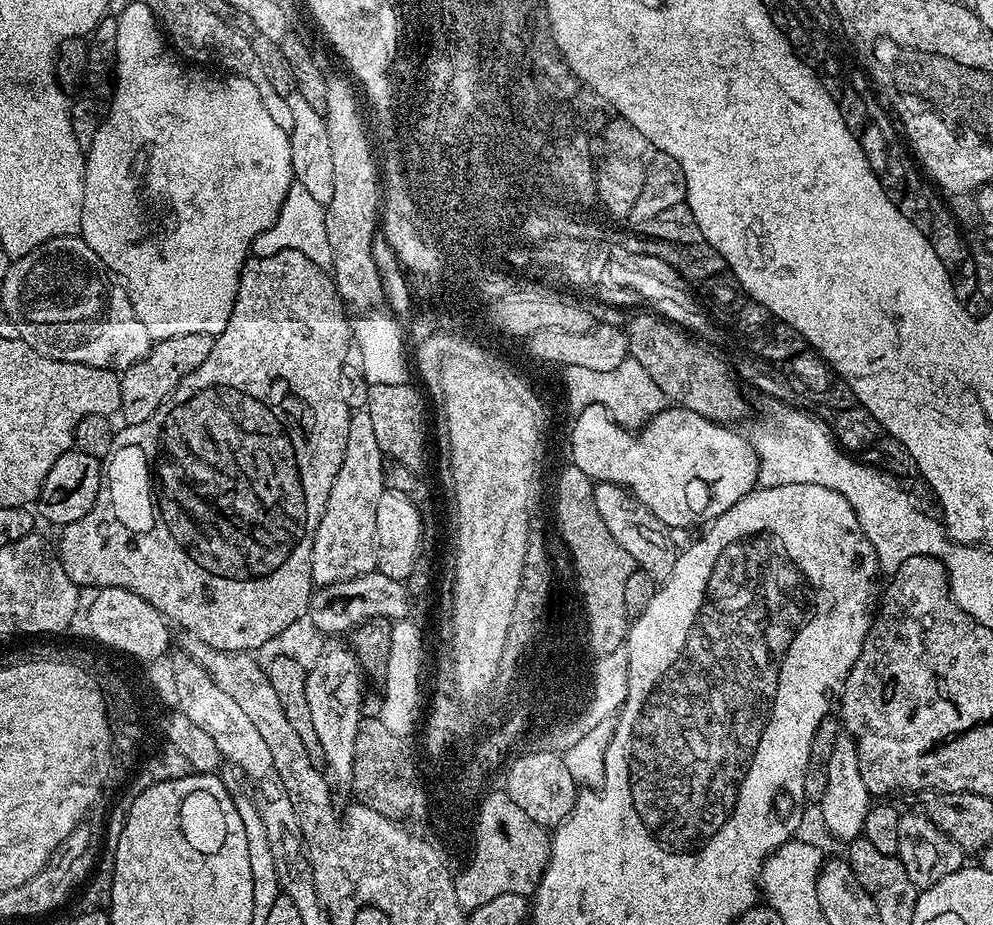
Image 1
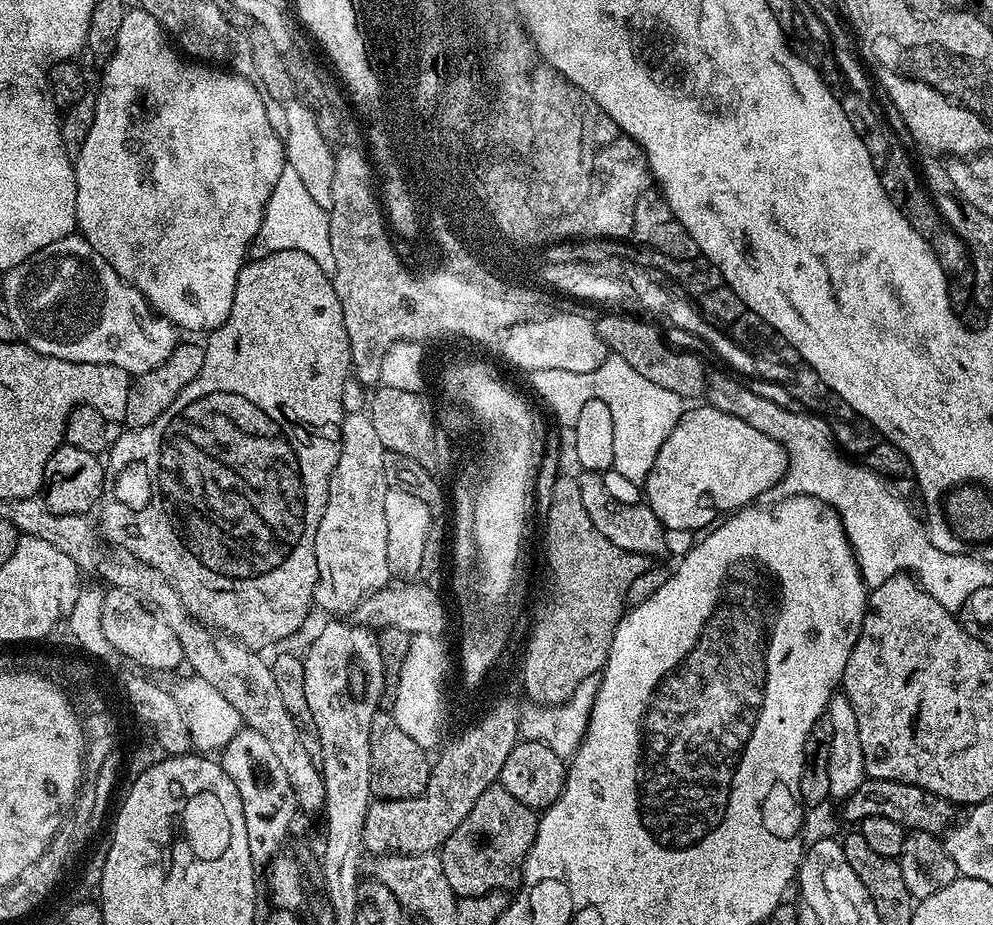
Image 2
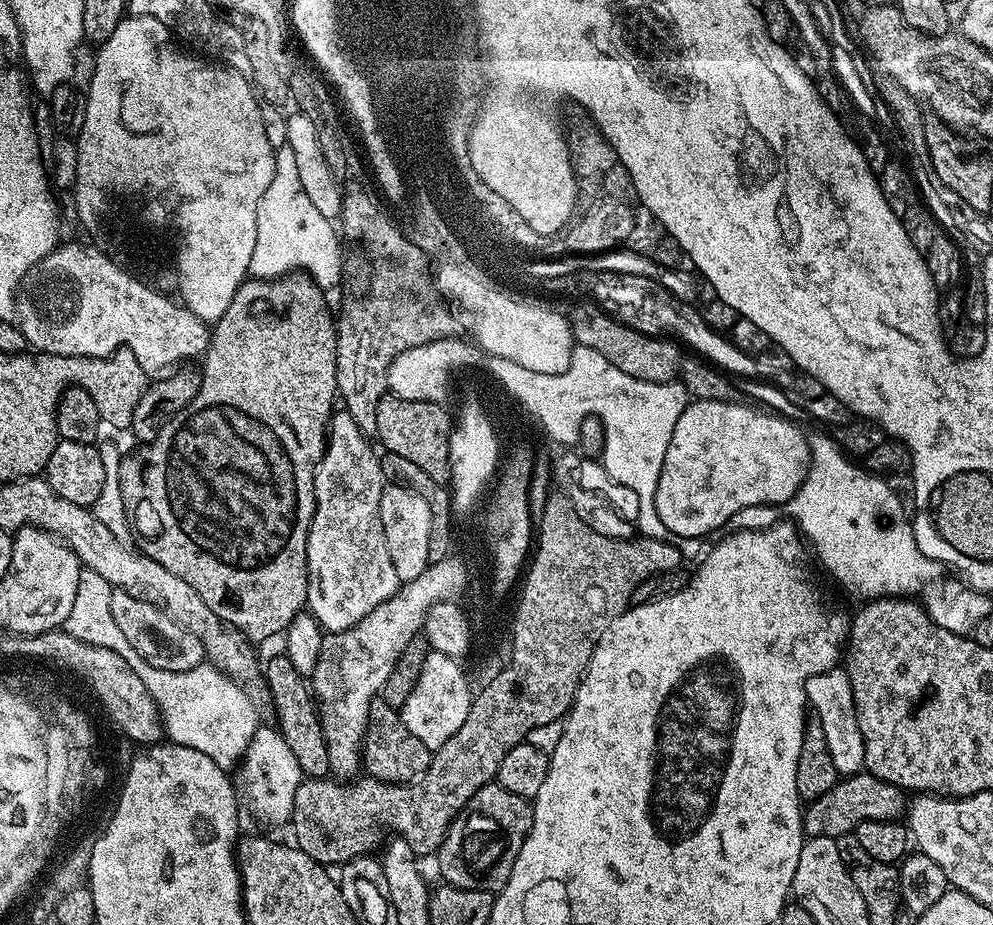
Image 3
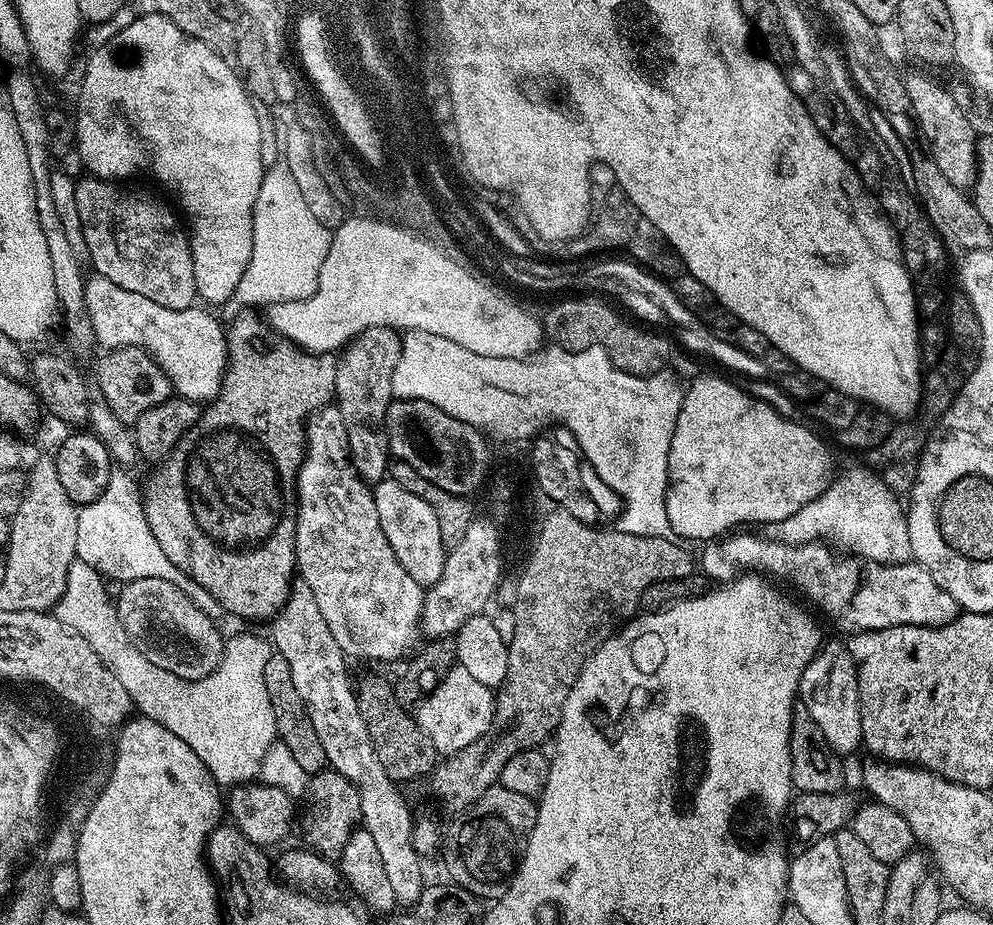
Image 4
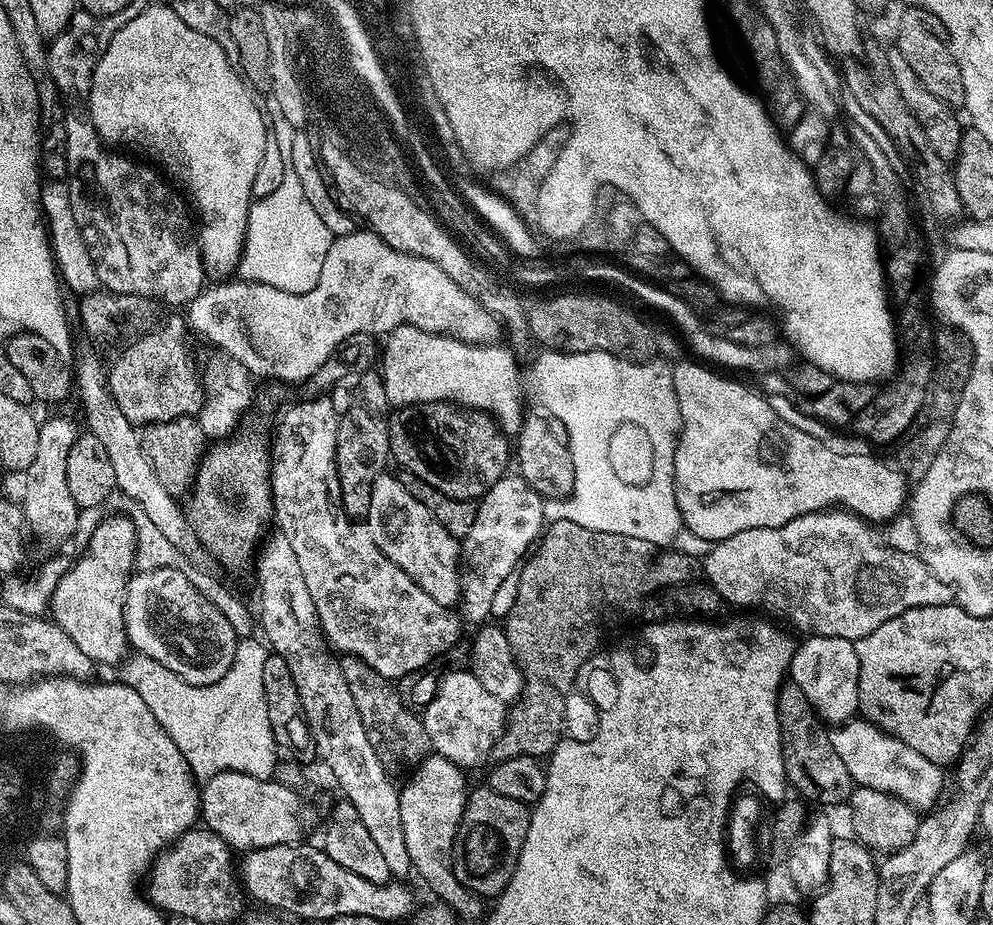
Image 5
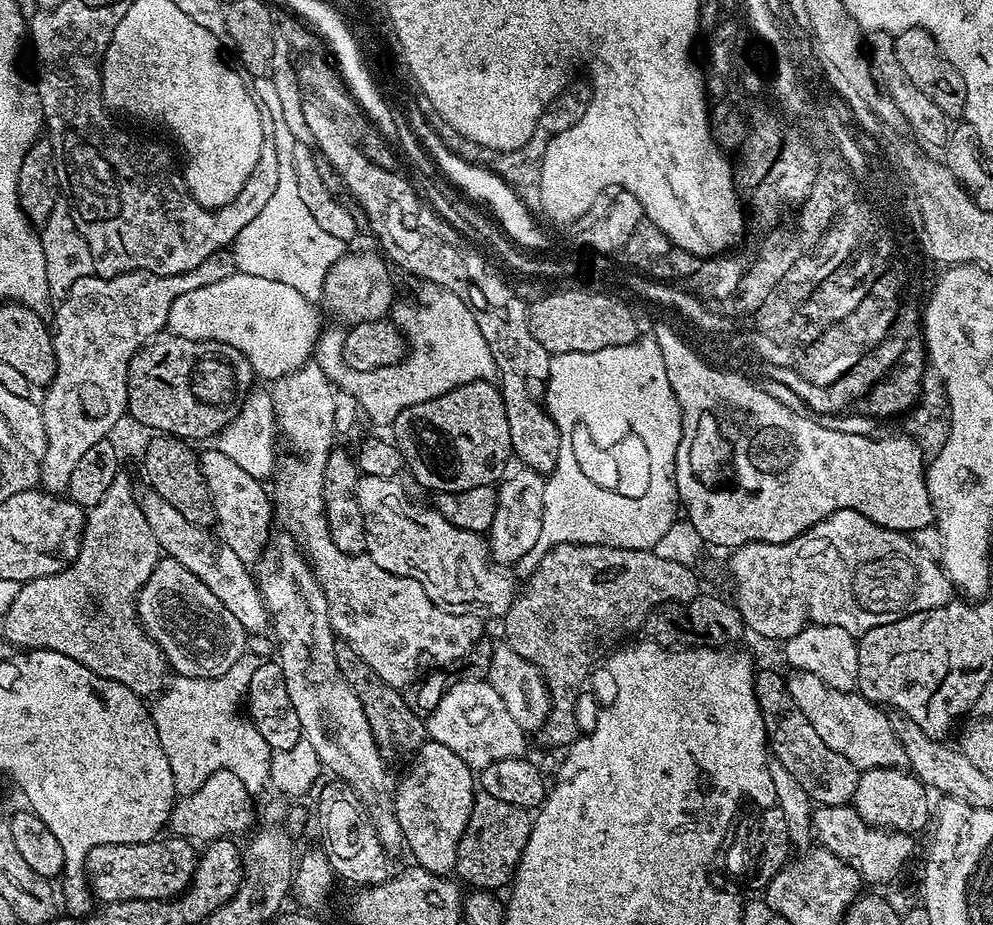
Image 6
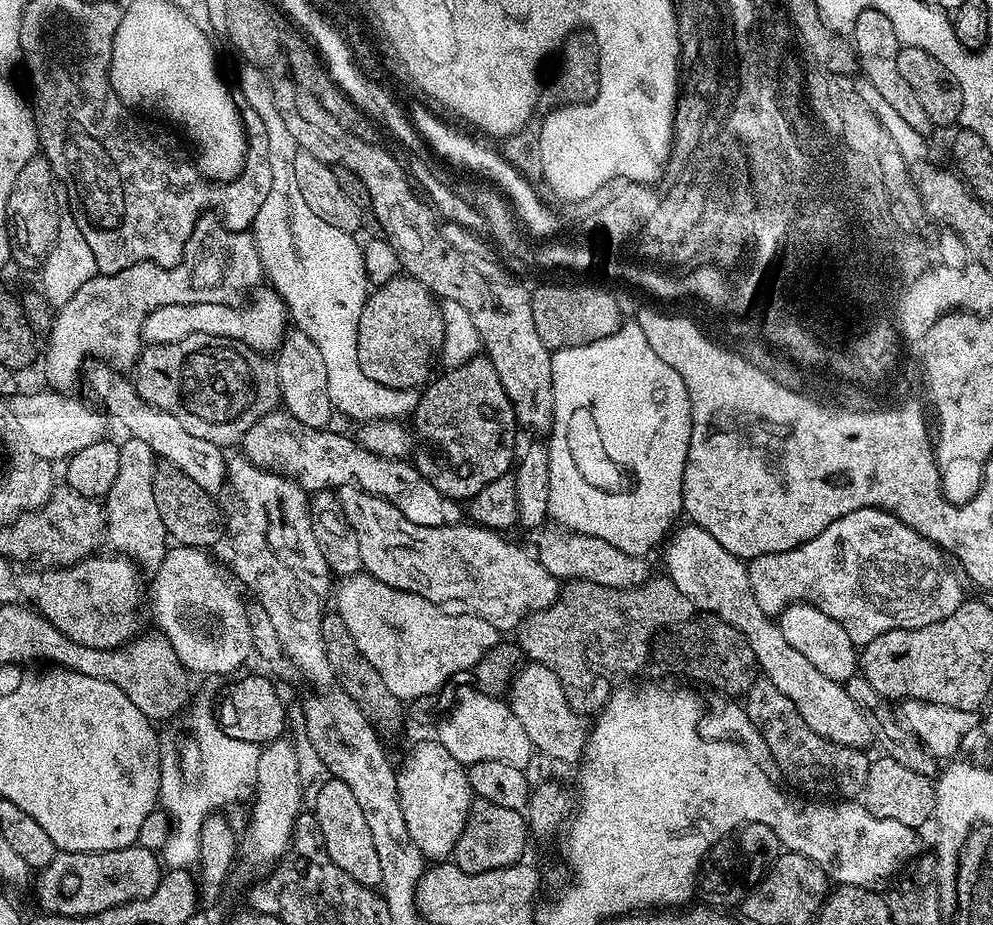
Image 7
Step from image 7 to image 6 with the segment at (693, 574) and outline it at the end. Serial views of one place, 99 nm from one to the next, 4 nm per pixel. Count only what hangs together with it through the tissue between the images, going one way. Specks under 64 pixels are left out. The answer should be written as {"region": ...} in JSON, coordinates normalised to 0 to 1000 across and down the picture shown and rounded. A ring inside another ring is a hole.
{"region":[[[799,725],[797,730],[793,732],[794,745],[804,768],[812,772],[816,785],[820,785],[824,798],[828,798],[836,811],[848,815],[848,819],[856,819],[861,830],[867,832],[910,830],[913,827],[912,811],[908,811],[908,802],[904,802],[900,794],[895,771],[887,762],[878,761],[865,747],[832,742],[828,733],[820,733],[820,729]]]}

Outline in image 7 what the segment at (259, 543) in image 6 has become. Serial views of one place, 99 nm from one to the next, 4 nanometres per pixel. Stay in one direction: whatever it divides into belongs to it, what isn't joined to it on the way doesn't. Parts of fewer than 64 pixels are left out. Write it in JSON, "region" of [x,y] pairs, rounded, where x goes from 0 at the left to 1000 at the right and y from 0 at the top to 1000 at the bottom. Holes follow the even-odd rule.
{"region":[[[94,392],[88,399],[87,411],[88,406],[94,426],[105,436],[104,444],[110,451],[113,449],[126,463],[129,471],[147,478],[147,482],[151,482],[153,490],[162,498],[174,502],[176,506],[183,508],[187,517],[195,517],[195,521],[199,521],[203,530],[218,534],[221,533],[222,526],[224,529],[227,526],[230,517],[230,497],[223,481],[207,478],[207,474],[195,474],[195,469],[191,469],[191,465],[187,465],[187,461],[183,461],[183,456],[175,452],[175,448],[167,448],[167,443],[157,441],[151,435],[144,432],[136,414],[130,408],[129,411],[125,408],[128,405],[115,400],[112,394]]]}

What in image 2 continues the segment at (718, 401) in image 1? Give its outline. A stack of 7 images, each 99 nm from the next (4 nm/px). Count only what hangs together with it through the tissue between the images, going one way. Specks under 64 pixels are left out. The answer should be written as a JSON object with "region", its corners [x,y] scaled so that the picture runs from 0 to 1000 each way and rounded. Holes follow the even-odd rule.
{"region":[[[608,339],[605,346],[599,347],[600,360],[606,365],[606,370],[612,375],[617,385],[625,385],[647,409],[655,409],[663,417],[671,422],[679,422],[679,426],[690,430],[696,430],[710,423],[711,397],[697,381],[684,381],[676,376],[665,364],[665,359],[660,349],[649,344],[641,344],[636,339]]]}

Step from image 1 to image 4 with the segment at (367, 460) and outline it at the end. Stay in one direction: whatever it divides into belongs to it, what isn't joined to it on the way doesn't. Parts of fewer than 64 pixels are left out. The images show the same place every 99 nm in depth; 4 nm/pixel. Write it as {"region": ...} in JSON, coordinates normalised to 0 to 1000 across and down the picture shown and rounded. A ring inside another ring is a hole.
{"region":[[[331,435],[311,448],[306,475],[306,498],[298,512],[298,612],[301,622],[320,650],[320,659],[324,659],[328,677],[332,677],[336,694],[340,694],[351,710],[406,715],[420,699],[419,691],[425,688],[428,637],[409,621],[393,586],[389,586],[389,577],[385,577],[381,547],[377,547],[375,537],[376,529],[354,503],[348,478],[348,456],[344,456],[344,448],[337,436]]]}

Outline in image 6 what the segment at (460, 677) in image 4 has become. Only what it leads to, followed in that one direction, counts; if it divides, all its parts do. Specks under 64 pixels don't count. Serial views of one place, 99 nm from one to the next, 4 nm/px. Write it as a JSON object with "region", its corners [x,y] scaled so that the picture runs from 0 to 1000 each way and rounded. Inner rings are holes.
{"region":[[[459,735],[452,738],[444,757],[429,774],[430,795],[439,803],[457,811],[469,828],[482,832],[515,817],[527,818],[530,794],[518,781],[510,759],[506,759],[504,745],[490,735]]]}

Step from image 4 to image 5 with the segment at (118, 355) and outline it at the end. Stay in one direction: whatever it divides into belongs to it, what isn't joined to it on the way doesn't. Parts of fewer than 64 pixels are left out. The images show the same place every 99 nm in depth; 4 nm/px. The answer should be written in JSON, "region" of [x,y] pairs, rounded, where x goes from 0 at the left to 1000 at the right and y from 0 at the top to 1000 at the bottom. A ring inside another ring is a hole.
{"region":[[[169,350],[139,364],[108,399],[109,423],[135,461],[197,450],[205,438],[203,406],[185,373],[186,356],[182,355]]]}

